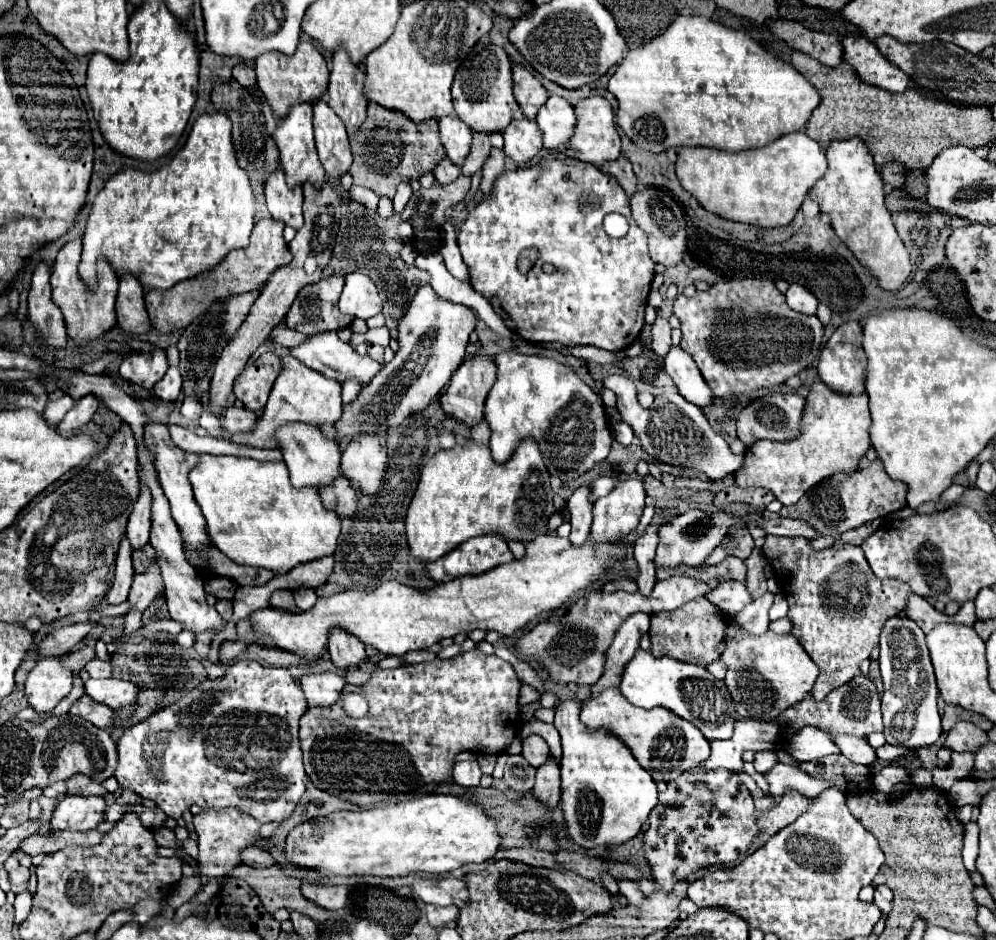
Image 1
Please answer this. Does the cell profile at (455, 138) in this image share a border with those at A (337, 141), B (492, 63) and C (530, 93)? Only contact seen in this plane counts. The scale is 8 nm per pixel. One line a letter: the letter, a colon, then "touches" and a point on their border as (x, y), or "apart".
A: apart
B: touches (464, 123)
C: apart

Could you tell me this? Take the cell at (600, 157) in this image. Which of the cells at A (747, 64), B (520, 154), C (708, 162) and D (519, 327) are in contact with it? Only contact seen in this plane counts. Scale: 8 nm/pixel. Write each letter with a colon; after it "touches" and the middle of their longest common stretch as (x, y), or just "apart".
A: touches (615, 123)
B: apart
C: apart
D: touches (582, 160)

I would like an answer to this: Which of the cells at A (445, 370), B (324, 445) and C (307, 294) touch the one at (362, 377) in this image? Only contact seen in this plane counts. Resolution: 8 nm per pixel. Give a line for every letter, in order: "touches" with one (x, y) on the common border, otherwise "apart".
A: touches (372, 377)
B: apart
C: touches (322, 332)

